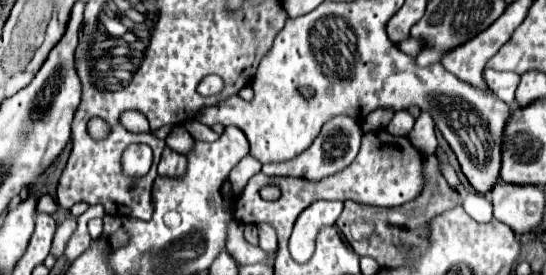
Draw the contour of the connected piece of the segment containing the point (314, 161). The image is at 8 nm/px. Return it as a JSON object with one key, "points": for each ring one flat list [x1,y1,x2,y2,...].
{"points":[[346,115,332,117,330,121,326,121,320,135,314,139,314,143,306,151,302,151,298,157,294,157,290,161,266,163,262,167,262,173,266,173,266,175,296,175,296,177,306,177,306,179,328,177,332,173,346,169,354,161,354,157,360,149,360,137,362,137,362,127,358,121,354,121]]}

